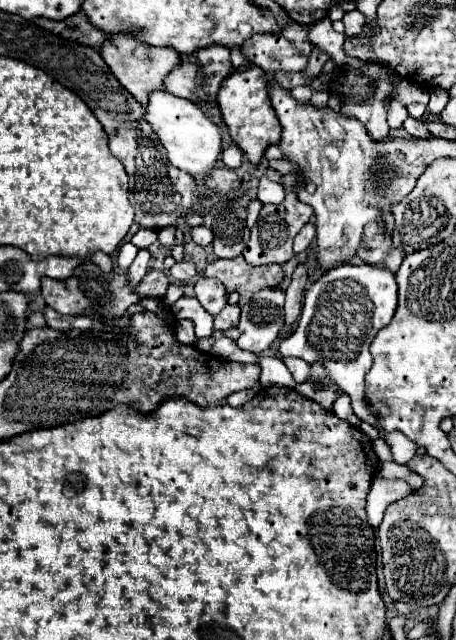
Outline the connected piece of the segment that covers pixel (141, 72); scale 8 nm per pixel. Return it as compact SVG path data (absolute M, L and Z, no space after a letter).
M133 31L107 35L107 39L103 41L99 53L101 53L103 61L109 65L109 69L113 71L113 75L117 77L117 81L119 81L139 103L145 103L145 101L147 101L149 91L153 91L153 89L163 89L163 79L167 77L167 73L181 63L181 57L175 53L173 47L153 47L153 45L147 45L145 41L137 39L137 37L133 35Z

